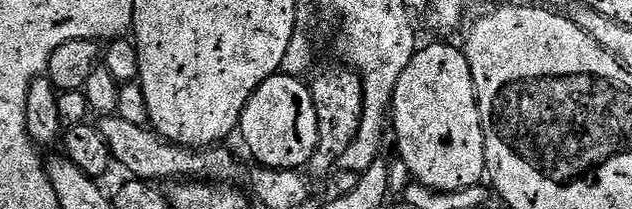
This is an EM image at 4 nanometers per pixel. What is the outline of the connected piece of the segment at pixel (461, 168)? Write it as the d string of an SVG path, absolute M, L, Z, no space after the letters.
M438 40L435 46L419 49L404 68L394 89L392 126L398 137L397 157L407 166L413 181L430 190L463 190L479 185L486 174L486 141L478 111L478 97L465 53L454 46L445 46Z

